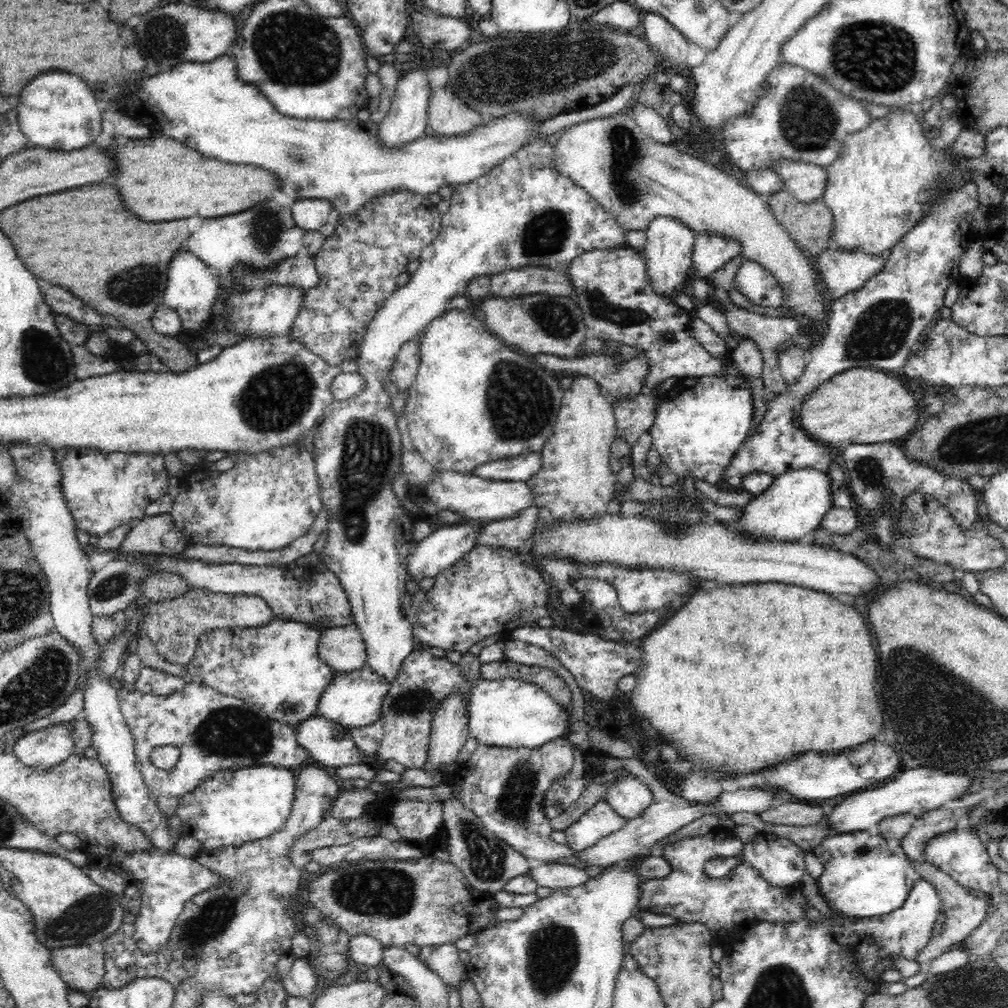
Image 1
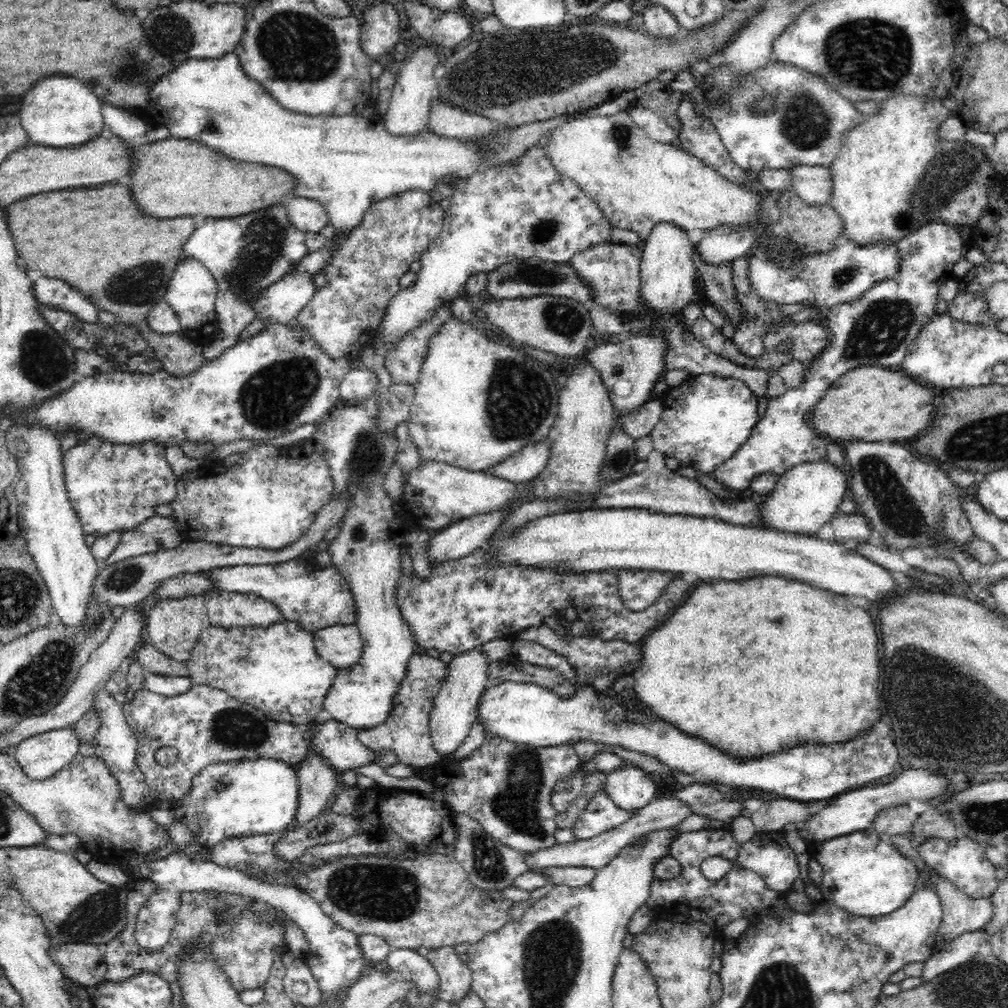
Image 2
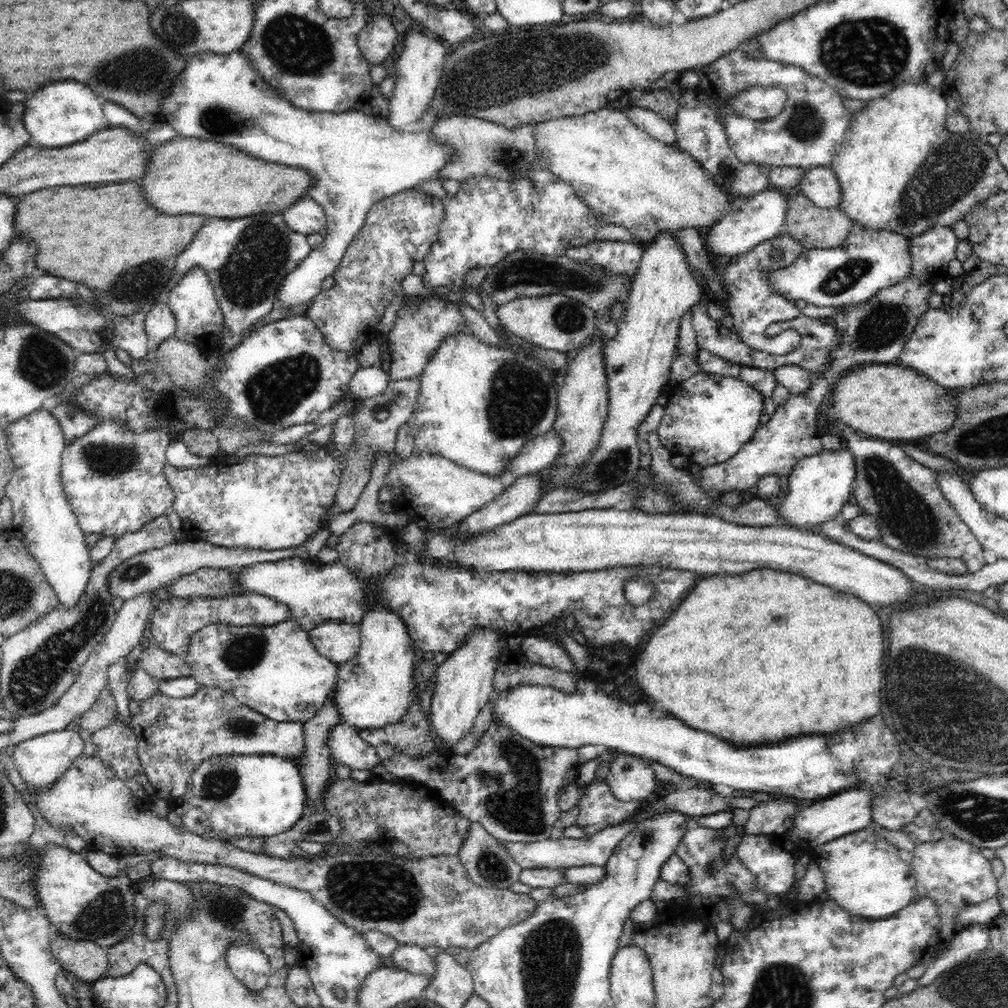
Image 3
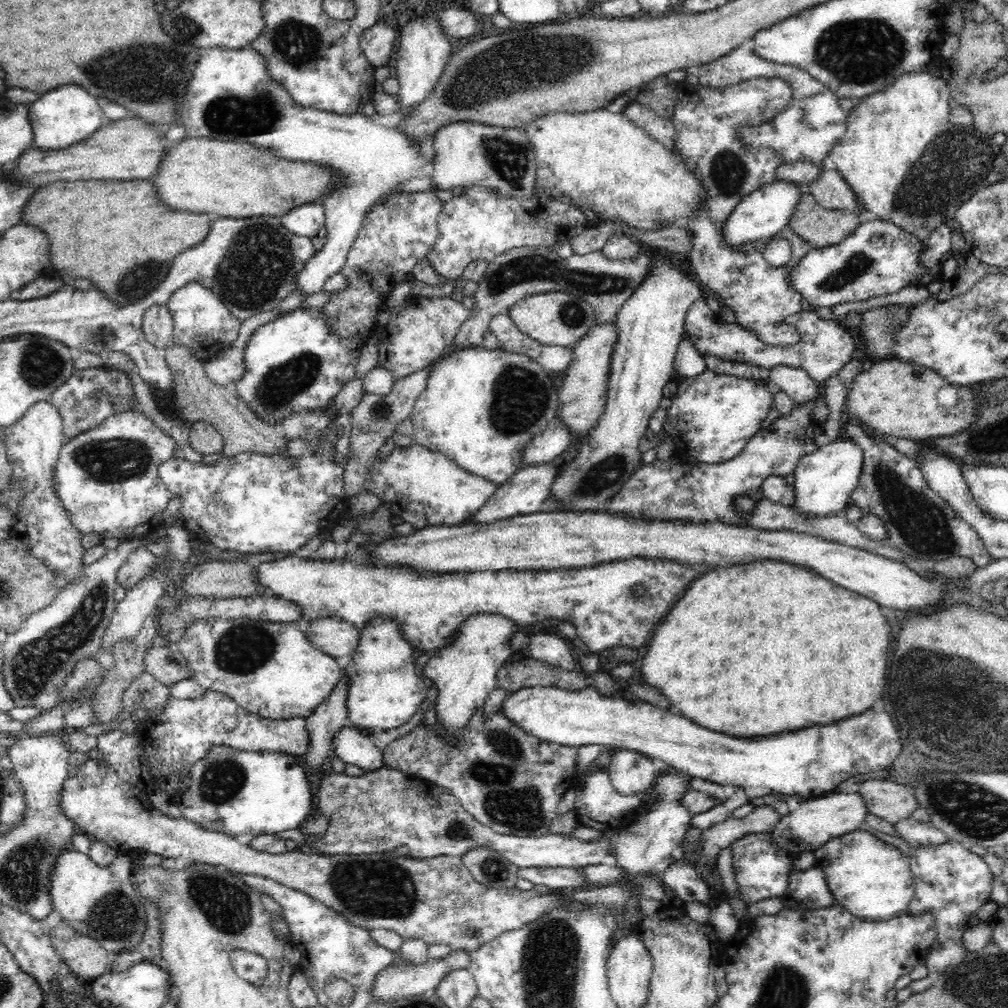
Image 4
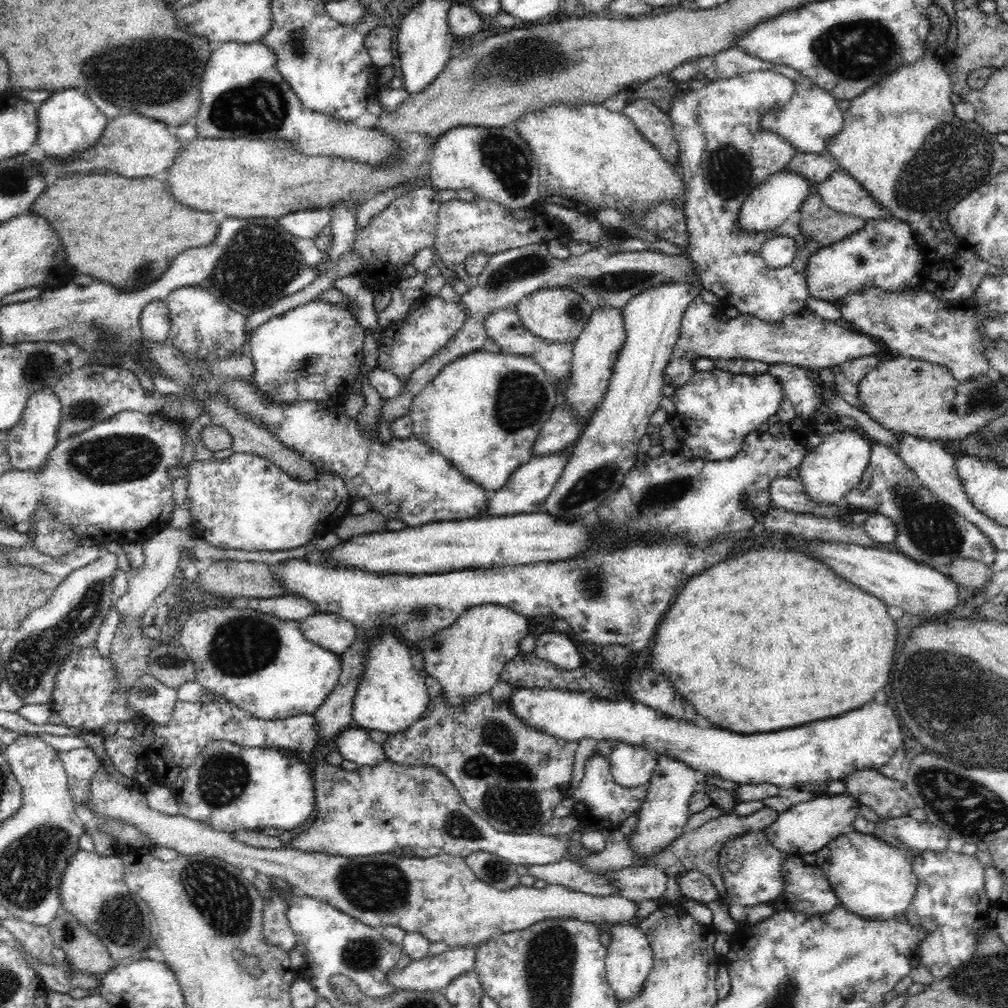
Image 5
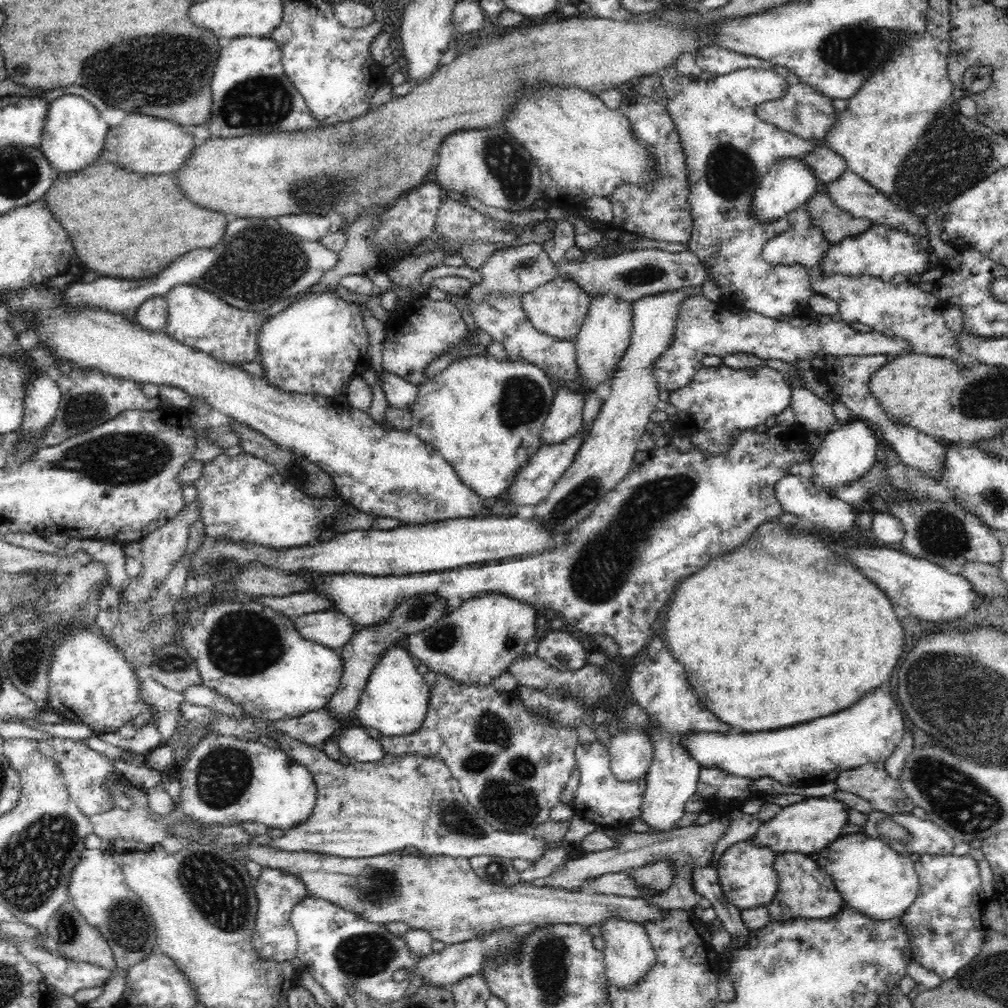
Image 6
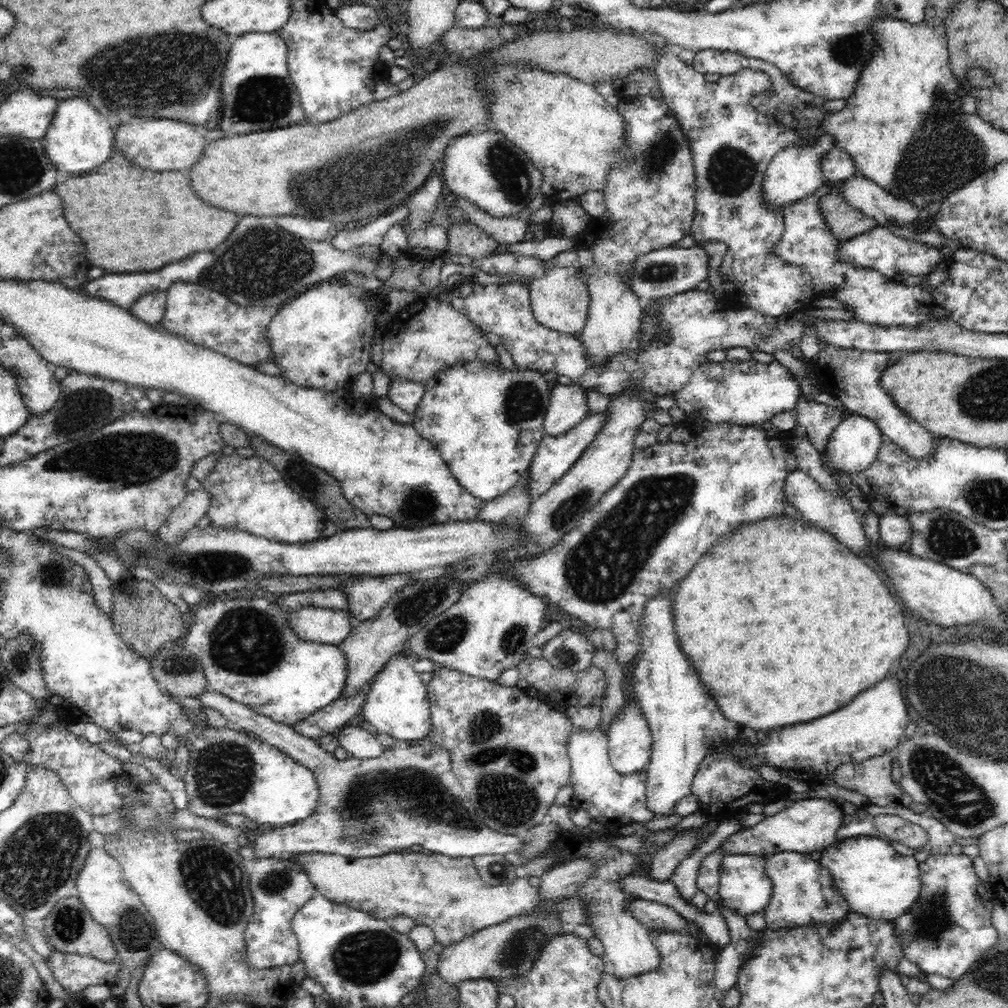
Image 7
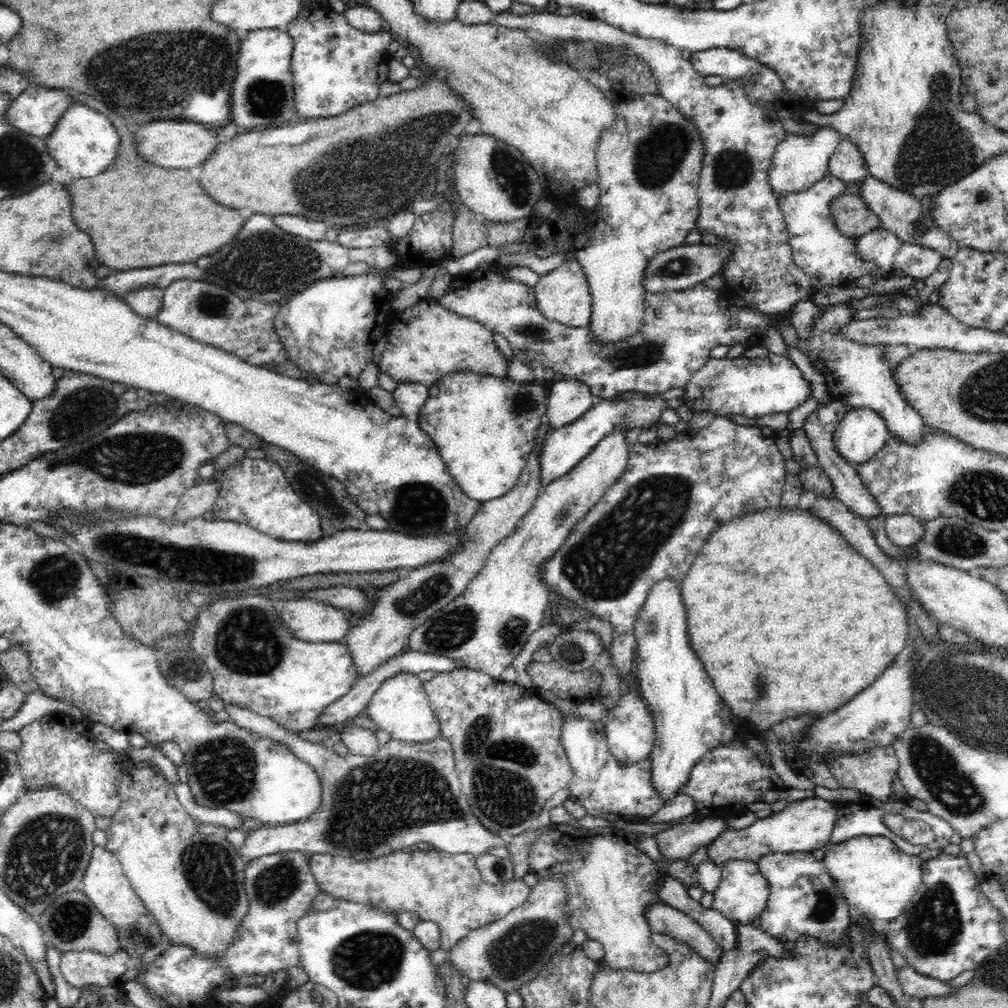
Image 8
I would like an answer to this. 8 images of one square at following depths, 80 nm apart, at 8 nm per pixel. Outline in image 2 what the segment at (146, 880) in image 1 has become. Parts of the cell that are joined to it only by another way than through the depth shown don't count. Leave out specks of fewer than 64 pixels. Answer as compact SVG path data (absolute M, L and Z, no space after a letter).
M168 850L163 853L152 854L150 857L148 855L143 855L145 858L141 864L136 864L136 866L131 866L130 862L134 862L132 856L122 856L118 859L121 865L129 865L126 868L132 868L134 871L139 873L137 879L151 880L154 883L154 894L148 898L145 905L139 910L138 920L136 921L137 927L135 930L135 941L143 947L143 952L160 950L166 942L168 942L172 926L176 924L176 912L180 908L180 901L182 893L184 892L217 892L218 894L230 893L238 894L245 898L250 898L254 901L262 901L267 906L272 906L278 912L286 912L286 916L290 916L290 921L294 922L302 928L305 938L308 940L310 946L309 949L301 956L304 962L310 967L314 979L318 981L318 986L320 991L322 991L322 996L324 1002L342 1002L348 994L351 986L359 980L362 976L362 968L366 966L364 962L364 957L362 947L359 946L359 937L354 933L354 931L344 930L343 927L334 924L334 921L327 915L323 913L318 902L314 901L307 893L300 891L298 887L294 886L282 886L282 884L272 884L262 882L257 878L252 878L250 874L246 874L245 871L236 870L228 866L218 866L216 863L208 861L198 861L192 860L192 858L185 856L182 852L172 853Z

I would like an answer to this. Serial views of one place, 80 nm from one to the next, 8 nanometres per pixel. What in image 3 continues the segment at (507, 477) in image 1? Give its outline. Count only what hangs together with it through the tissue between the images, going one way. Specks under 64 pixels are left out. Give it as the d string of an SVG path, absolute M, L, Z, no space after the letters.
M553 427L544 434L529 440L507 464L507 471L516 478L524 474L536 474L548 468L559 453L562 442Z

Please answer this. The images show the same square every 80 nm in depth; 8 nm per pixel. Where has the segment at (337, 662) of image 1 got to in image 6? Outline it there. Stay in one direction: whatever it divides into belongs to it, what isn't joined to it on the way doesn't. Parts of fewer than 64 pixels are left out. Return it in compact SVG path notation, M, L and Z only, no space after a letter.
M333 609L310 611L292 619L297 632L304 639L337 650L352 638L354 632L354 624L348 615Z

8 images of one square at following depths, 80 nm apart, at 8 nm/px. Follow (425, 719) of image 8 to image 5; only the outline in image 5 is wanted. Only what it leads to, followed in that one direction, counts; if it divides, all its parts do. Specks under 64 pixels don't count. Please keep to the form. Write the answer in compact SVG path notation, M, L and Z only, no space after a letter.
M380 630L378 634L376 634L378 638L372 640L370 642L370 649L367 650L367 664L365 666L363 676L360 677L359 680L359 688L356 689L356 694L353 702L353 725L356 727L360 727L367 730L381 730L382 732L386 732L390 735L396 734L396 733L402 733L404 732L413 722L419 721L420 718L423 717L423 714L426 712L428 708L428 701L430 699L428 698L428 688L426 687L425 681L425 675L422 672L416 671L414 669L414 664L412 663L412 654L410 653L410 648L408 646L404 645L396 636L392 635L392 632L390 630Z

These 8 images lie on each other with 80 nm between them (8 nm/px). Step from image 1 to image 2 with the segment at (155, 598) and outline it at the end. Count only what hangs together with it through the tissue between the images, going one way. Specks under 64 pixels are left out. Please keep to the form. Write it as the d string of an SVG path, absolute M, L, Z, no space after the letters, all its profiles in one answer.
M182 573L160 584L153 593L161 599L184 598L204 594L208 591L218 591L213 582L198 573Z

